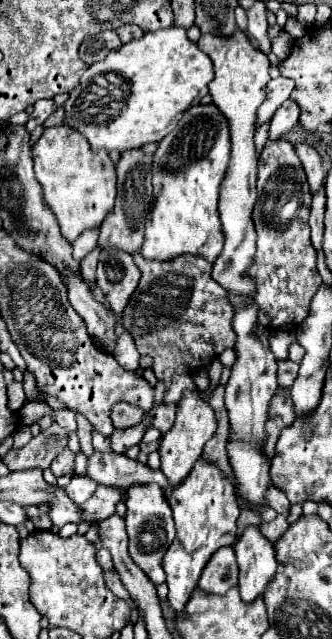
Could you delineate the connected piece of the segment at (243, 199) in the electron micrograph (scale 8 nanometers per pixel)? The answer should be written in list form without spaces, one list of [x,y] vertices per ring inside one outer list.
[[[238,28],[232,36],[202,34],[198,46],[214,62],[214,80],[210,84],[212,102],[228,116],[232,132],[232,164],[228,166],[228,176],[224,178],[220,192],[220,220],[226,244],[214,262],[212,278],[226,290],[254,296],[254,282],[244,278],[248,264],[252,264],[252,256],[256,252],[256,230],[250,216],[256,202],[256,164],[258,164],[254,152],[254,122],[256,122],[256,110],[266,98],[266,84],[270,80],[268,74],[270,60],[266,54],[254,48],[248,34]]]

